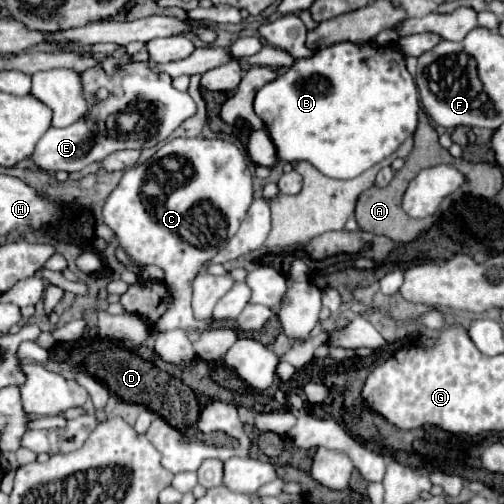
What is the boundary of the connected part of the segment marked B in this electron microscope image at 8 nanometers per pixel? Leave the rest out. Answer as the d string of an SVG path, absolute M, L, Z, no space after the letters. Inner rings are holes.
M371 40L335 42L315 50L309 58L297 58L285 74L255 94L255 114L263 120L277 148L277 158L283 162L307 160L329 178L355 178L391 156L417 130L419 108L419 90L407 72L405 56Z

